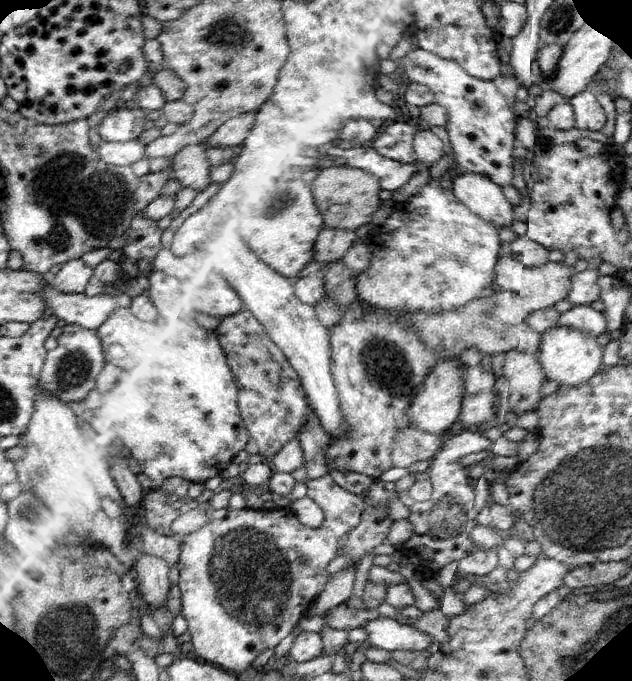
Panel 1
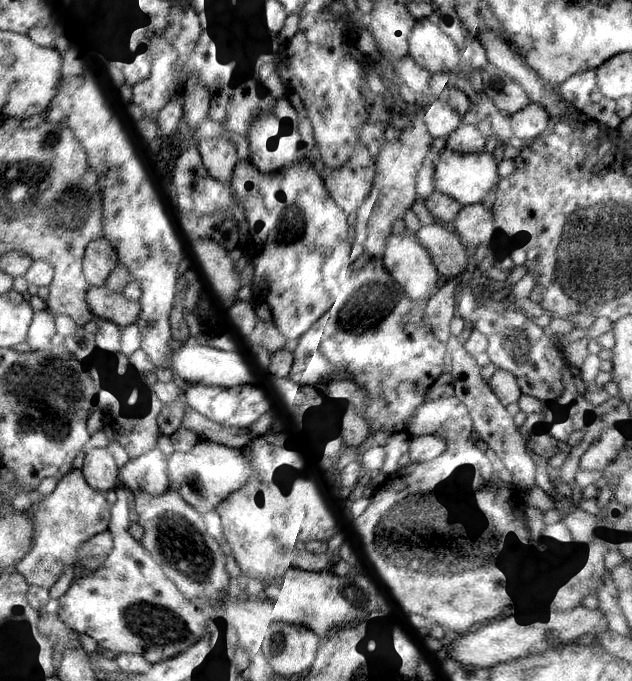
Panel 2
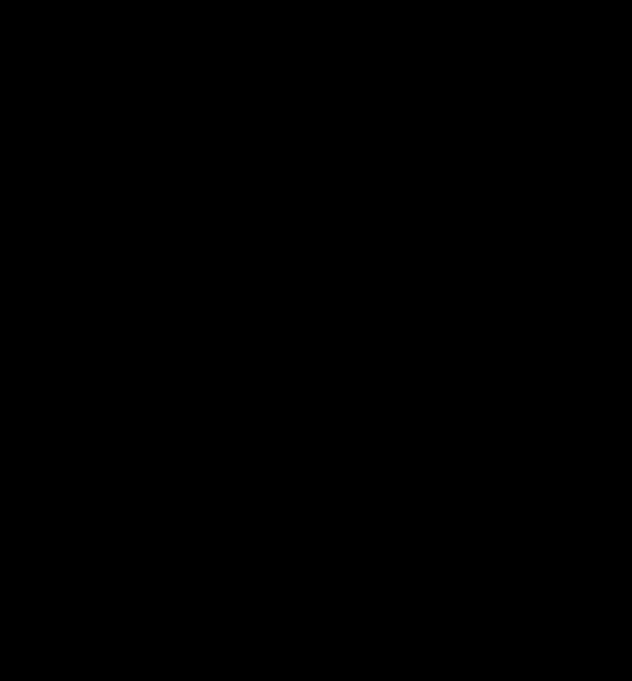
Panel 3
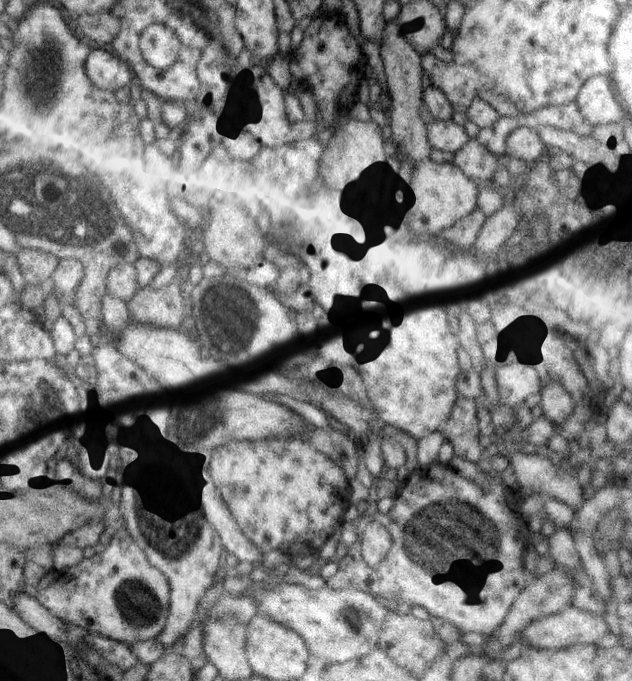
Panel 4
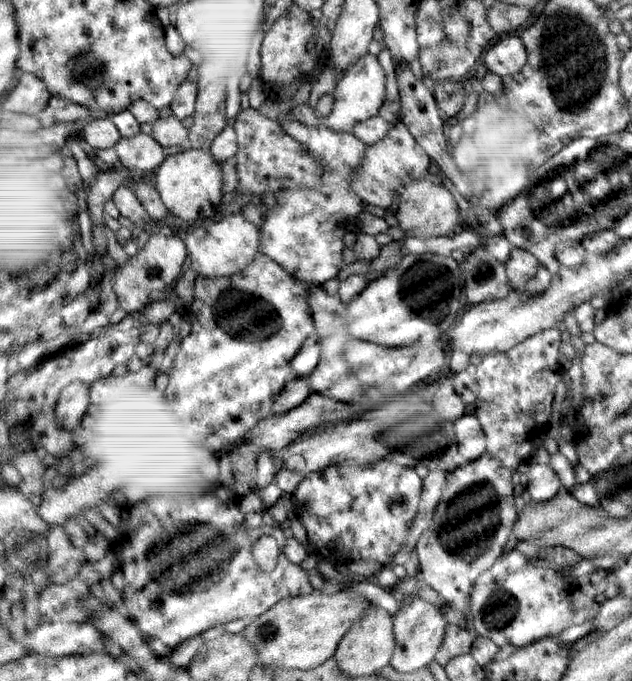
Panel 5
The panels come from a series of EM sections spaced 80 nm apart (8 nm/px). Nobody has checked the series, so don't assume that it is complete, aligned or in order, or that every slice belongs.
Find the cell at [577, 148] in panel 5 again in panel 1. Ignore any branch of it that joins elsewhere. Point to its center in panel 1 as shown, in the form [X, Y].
[232, 45]

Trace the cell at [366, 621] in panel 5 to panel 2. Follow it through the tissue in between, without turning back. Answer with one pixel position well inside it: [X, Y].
[289, 649]

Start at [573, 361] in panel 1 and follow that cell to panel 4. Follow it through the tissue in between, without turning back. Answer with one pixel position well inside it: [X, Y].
[439, 195]

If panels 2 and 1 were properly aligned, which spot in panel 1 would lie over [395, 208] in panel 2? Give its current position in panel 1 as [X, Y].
[487, 330]

